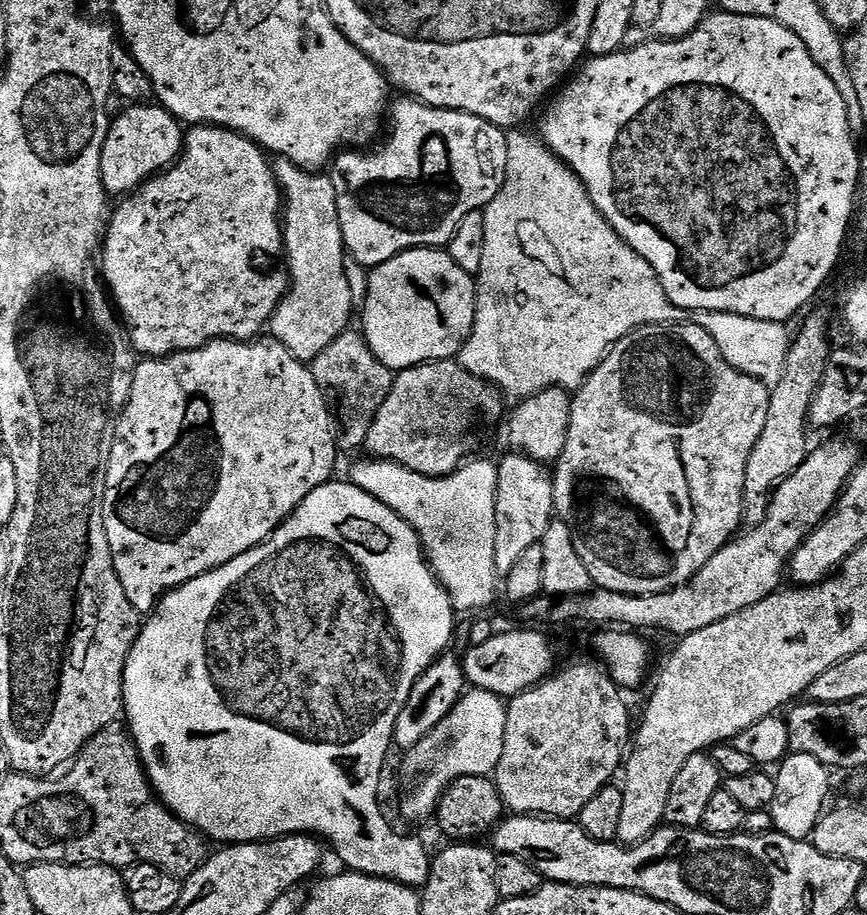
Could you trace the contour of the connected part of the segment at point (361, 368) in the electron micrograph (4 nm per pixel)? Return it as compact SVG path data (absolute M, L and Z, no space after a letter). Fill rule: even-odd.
M355 330L342 333L326 351L310 361L310 367L332 414L337 449L341 453L363 449L370 426L374 426L374 418L378 418L378 410L382 410L382 402L386 402L392 389L392 369L378 362L363 335Z

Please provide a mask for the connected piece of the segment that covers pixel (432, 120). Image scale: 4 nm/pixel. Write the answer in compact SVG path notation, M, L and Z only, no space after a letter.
M403 98L391 105L390 120L392 116L392 141L385 152L372 152L367 156L364 150L352 150L349 156L341 155L335 161L334 168L344 172L338 176L336 184L336 201L338 202L338 222L342 226L342 238L347 255L358 258L366 269L377 268L382 262L394 258L411 248L438 248L443 249L452 241L454 230L458 230L458 222L466 218L466 214L479 212L488 207L488 203L500 193L500 188L506 178L506 166L508 165L508 137L505 129L494 126L474 114L455 112L449 108L432 108L429 104L421 104L415 98Z

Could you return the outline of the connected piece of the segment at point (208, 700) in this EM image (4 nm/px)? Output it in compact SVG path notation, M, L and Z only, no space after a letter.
M329 482L318 486L318 490L311 492L296 507L291 516L276 529L276 533L269 536L267 540L263 540L258 547L250 549L246 554L242 554L230 562L226 562L221 568L216 568L212 572L207 572L190 582L186 582L182 587L174 589L173 592L164 593L164 599L156 605L151 615L143 621L140 636L130 650L130 658L126 662L126 670L124 671L123 715L126 718L128 716L132 722L132 724L130 723L132 738L136 741L136 747L140 749L140 758L144 761L144 770L148 773L148 782L152 785L153 792L159 796L160 801L177 818L183 820L189 828L203 834L209 841L221 840L219 842L221 845L231 846L233 844L254 844L278 840L281 836L315 836L326 842L326 844L328 840L329 846L336 851L337 858L344 863L341 865L347 871L361 872L363 876L377 876L383 880L393 880L399 884L409 885L412 882L412 876L416 872L416 864L412 859L415 858L418 848L414 844L408 844L408 840L404 836L391 836L392 828L388 825L383 810L380 809L380 775L384 772L384 763L388 760L388 751L393 751L394 748L398 714L402 714L402 706L406 706L406 698L410 698L410 690L414 690L414 682L418 682L418 678L438 657L449 651L448 643L452 640L452 615L454 615L454 609L448 591L436 579L436 574L432 571L425 557L415 530L402 517L394 514L394 510L390 510L390 506L378 502L378 498L366 494L357 484L351 482L336 483Z

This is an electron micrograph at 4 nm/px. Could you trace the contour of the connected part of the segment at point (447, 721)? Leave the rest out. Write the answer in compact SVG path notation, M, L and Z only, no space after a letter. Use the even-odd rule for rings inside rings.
M475 687L465 691L454 710L450 710L450 714L446 714L422 742L407 749L404 772L412 779L412 789L400 804L401 814L408 820L435 817L440 799L455 780L467 776L491 777L502 758L507 713L505 701L494 693Z

